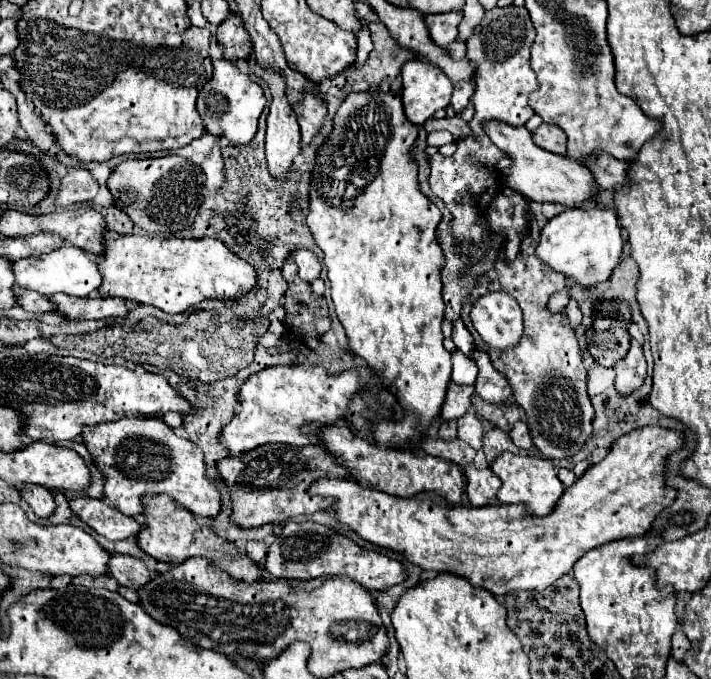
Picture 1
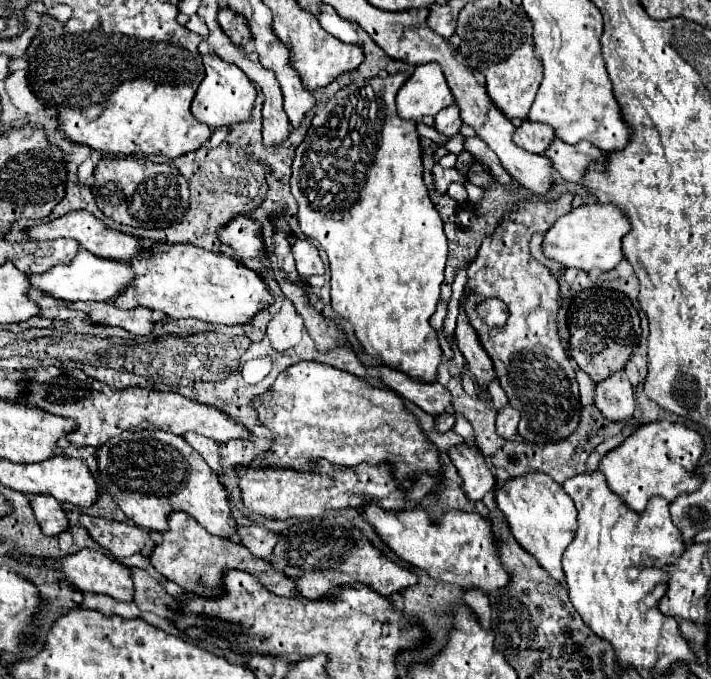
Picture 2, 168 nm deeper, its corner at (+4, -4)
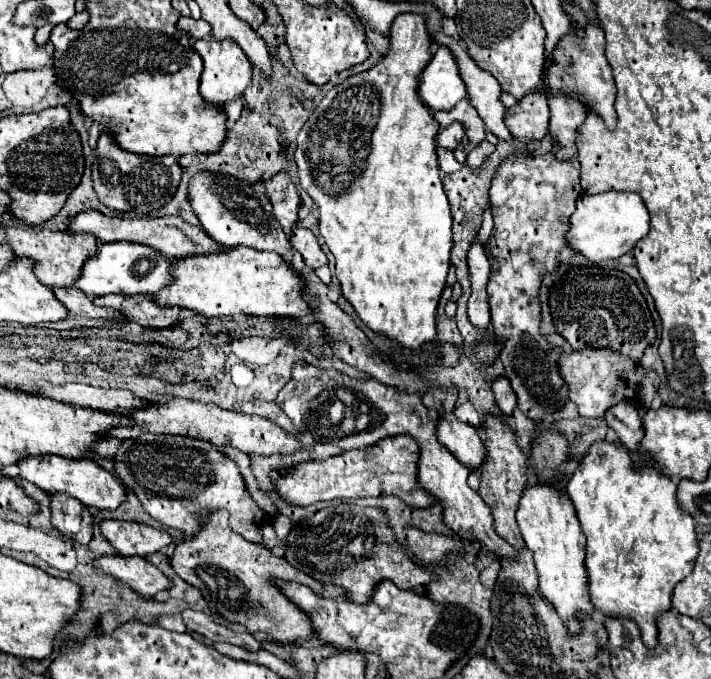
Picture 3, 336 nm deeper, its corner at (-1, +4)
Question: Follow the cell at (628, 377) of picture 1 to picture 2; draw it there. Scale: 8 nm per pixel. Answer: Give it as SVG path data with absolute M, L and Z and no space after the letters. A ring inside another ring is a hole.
M625 371L609 375L597 385L595 405L611 421L631 419L635 413L635 391Z

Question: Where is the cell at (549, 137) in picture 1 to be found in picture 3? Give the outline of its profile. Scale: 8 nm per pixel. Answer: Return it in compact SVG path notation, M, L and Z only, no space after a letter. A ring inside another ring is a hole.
M534 91L534 95L526 95L526 99L506 109L504 115L504 123L508 131L522 141L542 139L548 133L548 119L550 119L550 111L546 103L546 95L542 91Z

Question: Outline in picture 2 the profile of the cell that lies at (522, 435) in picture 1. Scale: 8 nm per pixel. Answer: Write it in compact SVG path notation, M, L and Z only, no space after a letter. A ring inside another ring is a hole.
M509 405L497 413L497 435L501 435L503 439L511 441L517 435L517 425L519 425L519 413Z

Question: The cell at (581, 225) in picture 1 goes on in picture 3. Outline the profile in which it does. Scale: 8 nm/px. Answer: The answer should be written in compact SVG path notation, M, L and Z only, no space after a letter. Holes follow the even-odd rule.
M610 191L598 195L582 195L576 203L576 211L570 217L568 245L594 263L620 259L634 249L634 245L648 233L648 227L648 209L636 193Z

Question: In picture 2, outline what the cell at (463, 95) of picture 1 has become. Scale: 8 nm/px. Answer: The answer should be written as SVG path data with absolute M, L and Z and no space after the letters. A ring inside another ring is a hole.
M455 103L451 107L447 107L447 109L443 109L441 113L437 113L437 117L435 117L435 129L441 131L443 135L449 135L449 137L459 133L461 123L463 121L459 117L459 107Z

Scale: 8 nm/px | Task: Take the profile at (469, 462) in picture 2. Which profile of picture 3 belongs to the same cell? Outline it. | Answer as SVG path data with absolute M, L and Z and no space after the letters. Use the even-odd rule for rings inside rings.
M444 413L438 419L436 435L438 441L446 445L466 467L478 469L482 465L486 447L482 445L478 431L472 425L458 421L454 413Z

